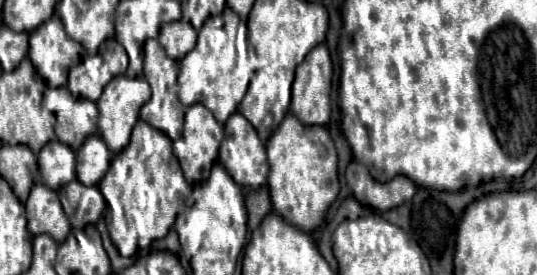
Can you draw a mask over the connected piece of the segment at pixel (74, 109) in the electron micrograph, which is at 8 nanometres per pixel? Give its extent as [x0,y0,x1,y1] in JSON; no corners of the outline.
[43,88,98,152]

